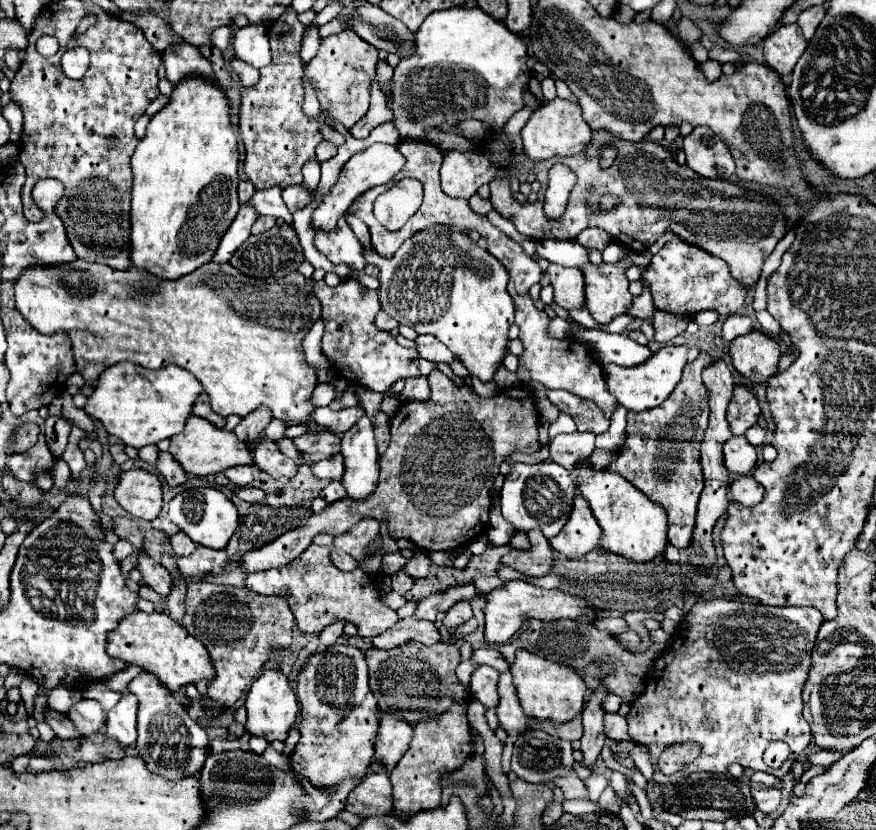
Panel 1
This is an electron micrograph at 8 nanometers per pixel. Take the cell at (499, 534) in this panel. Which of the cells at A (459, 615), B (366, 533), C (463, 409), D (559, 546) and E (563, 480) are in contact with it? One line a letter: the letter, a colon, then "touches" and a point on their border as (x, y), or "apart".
A: apart
B: apart
C: touches (488, 517)
D: apart
E: touches (504, 517)

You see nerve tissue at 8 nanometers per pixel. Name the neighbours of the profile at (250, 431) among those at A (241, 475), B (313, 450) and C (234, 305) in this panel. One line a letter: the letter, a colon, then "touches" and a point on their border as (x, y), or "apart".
A: apart
B: apart
C: touches (258, 409)

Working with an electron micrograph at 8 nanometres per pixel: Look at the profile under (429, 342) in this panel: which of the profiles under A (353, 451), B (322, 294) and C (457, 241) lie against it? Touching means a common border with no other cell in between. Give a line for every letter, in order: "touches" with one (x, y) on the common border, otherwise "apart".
A: apart
B: touches (417, 352)
C: touches (439, 341)

